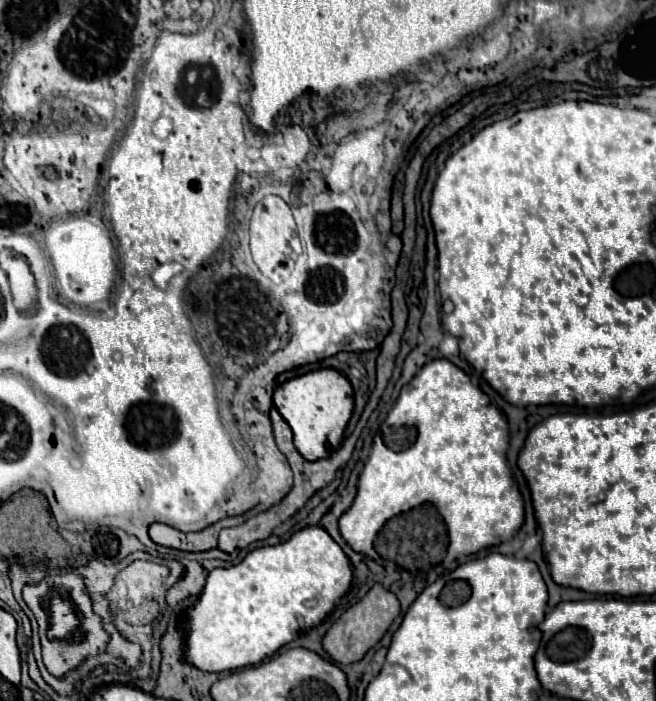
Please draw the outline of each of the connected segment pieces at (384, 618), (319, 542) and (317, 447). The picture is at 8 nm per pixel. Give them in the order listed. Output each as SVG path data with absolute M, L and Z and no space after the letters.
M375 584L367 596L357 602L353 608L349 608L325 634L323 638L323 646L327 650L327 654L339 662L339 664L351 664L351 662L359 662L369 648L373 648L389 630L391 622L399 616L401 612L401 604L397 600L397 596L393 592L389 592L387 588L383 588L381 584Z
M321 526L303 528L283 544L257 548L249 552L241 564L209 572L205 590L191 606L189 620L185 624L189 634L185 658L189 664L205 672L227 672L259 664L273 656L281 646L293 642L303 630L319 626L333 610L335 602L349 590L351 582L353 568L347 554Z
M323 368L287 380L283 386L275 390L273 402L291 426L295 436L295 448L301 452L305 460L321 460L325 456L331 456L337 448L341 448L343 432L353 414L353 388L341 372L333 368Z

